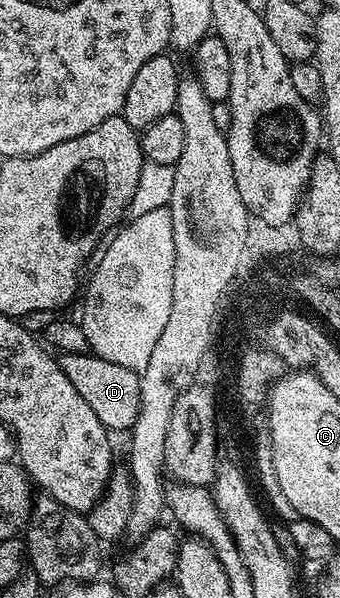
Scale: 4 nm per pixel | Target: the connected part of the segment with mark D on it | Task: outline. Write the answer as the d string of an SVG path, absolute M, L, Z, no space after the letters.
M94 352L64 354L58 361L65 376L69 376L69 384L73 384L73 388L77 388L77 392L81 392L85 404L89 404L89 408L93 408L97 420L101 420L101 424L107 431L130 431L141 408L141 384L136 371L121 368L121 364L112 364L110 360L101 360Z

